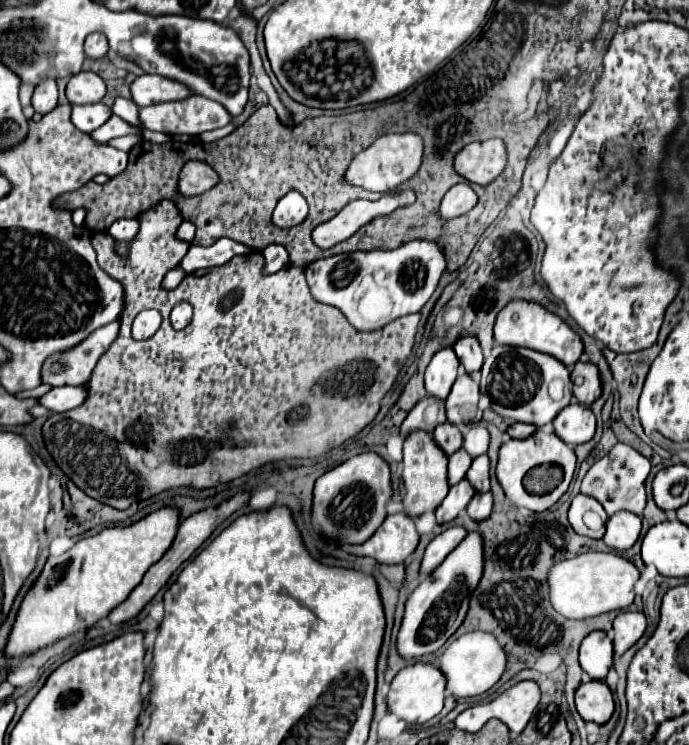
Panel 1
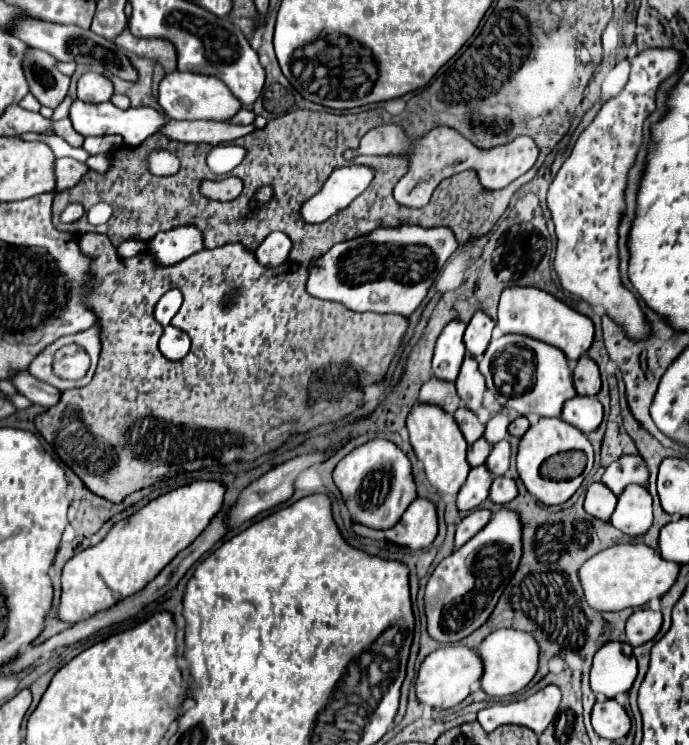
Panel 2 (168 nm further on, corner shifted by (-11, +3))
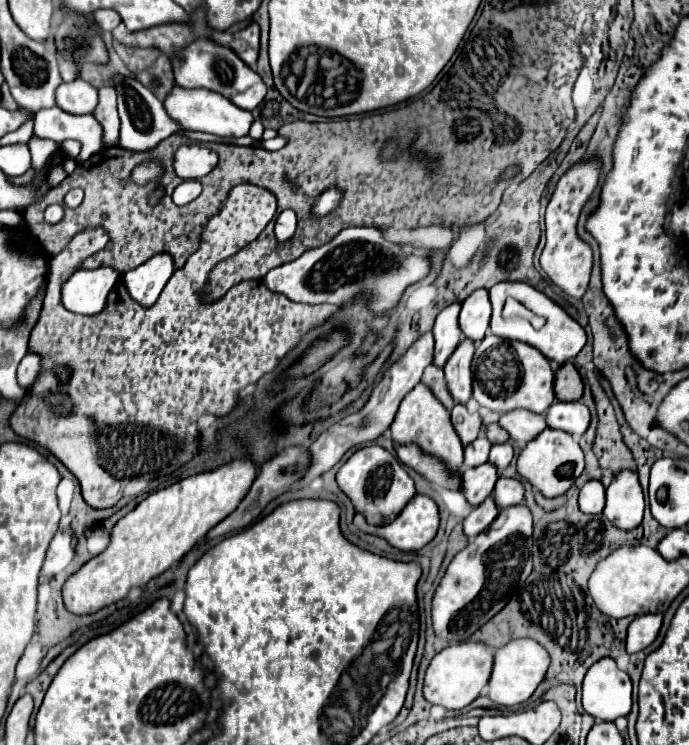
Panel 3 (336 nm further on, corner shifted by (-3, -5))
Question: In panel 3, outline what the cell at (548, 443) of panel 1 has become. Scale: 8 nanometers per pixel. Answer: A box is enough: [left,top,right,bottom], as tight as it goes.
[518,428,584,498]

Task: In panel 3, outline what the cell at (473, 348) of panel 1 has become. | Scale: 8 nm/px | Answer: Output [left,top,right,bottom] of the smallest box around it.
[460,288,490,344]

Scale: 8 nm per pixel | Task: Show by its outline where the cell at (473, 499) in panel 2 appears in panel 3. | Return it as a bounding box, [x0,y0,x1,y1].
[462,462,498,506]

